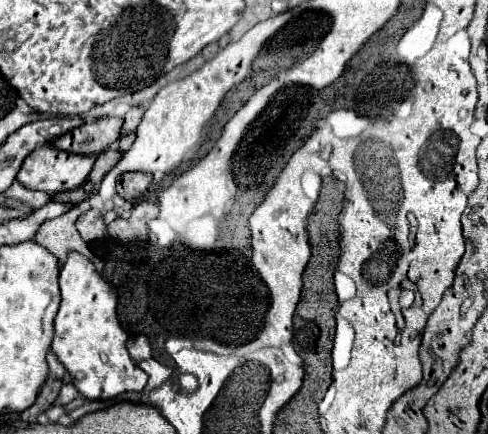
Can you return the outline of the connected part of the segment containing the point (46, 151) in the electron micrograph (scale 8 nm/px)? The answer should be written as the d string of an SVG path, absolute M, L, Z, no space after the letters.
M42 145L38 149L34 149L34 153L30 153L16 179L28 187L28 189L40 189L40 191L46 191L46 193L60 193L60 191L70 191L70 189L76 189L78 185L82 185L88 177L88 173L92 171L92 165L96 161L98 155L78 155L78 153L70 153L70 151L62 151L62 149L56 149L54 145Z

